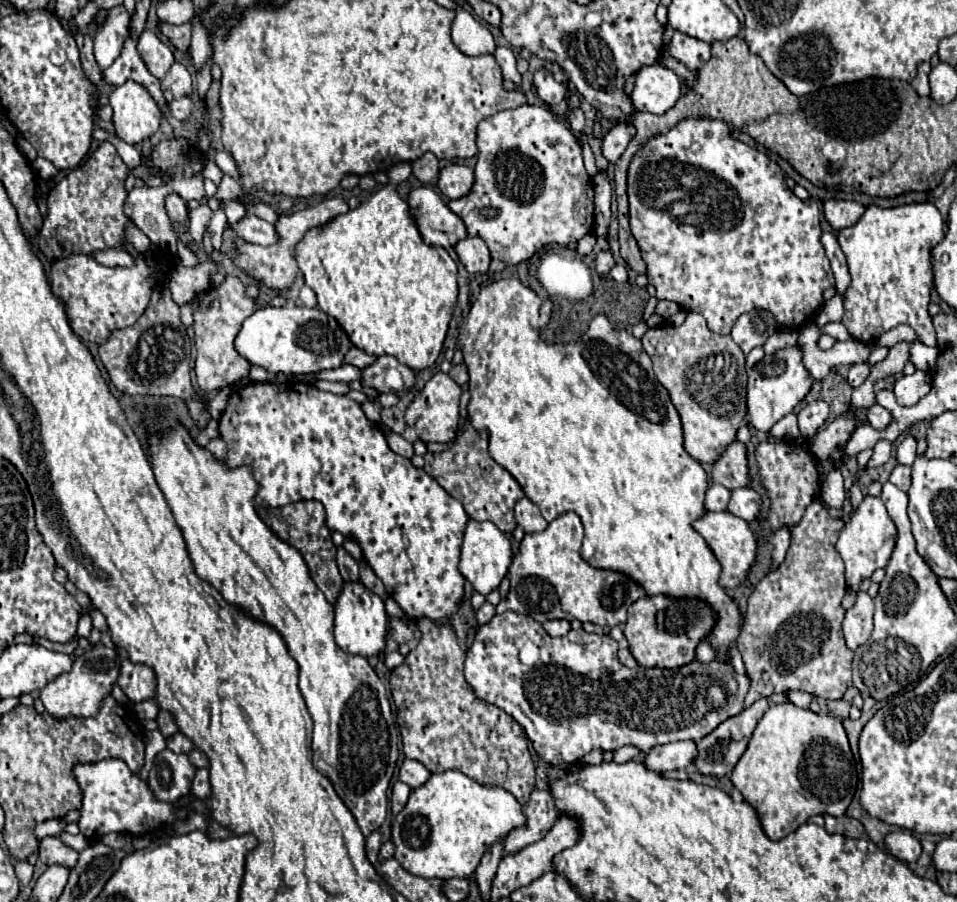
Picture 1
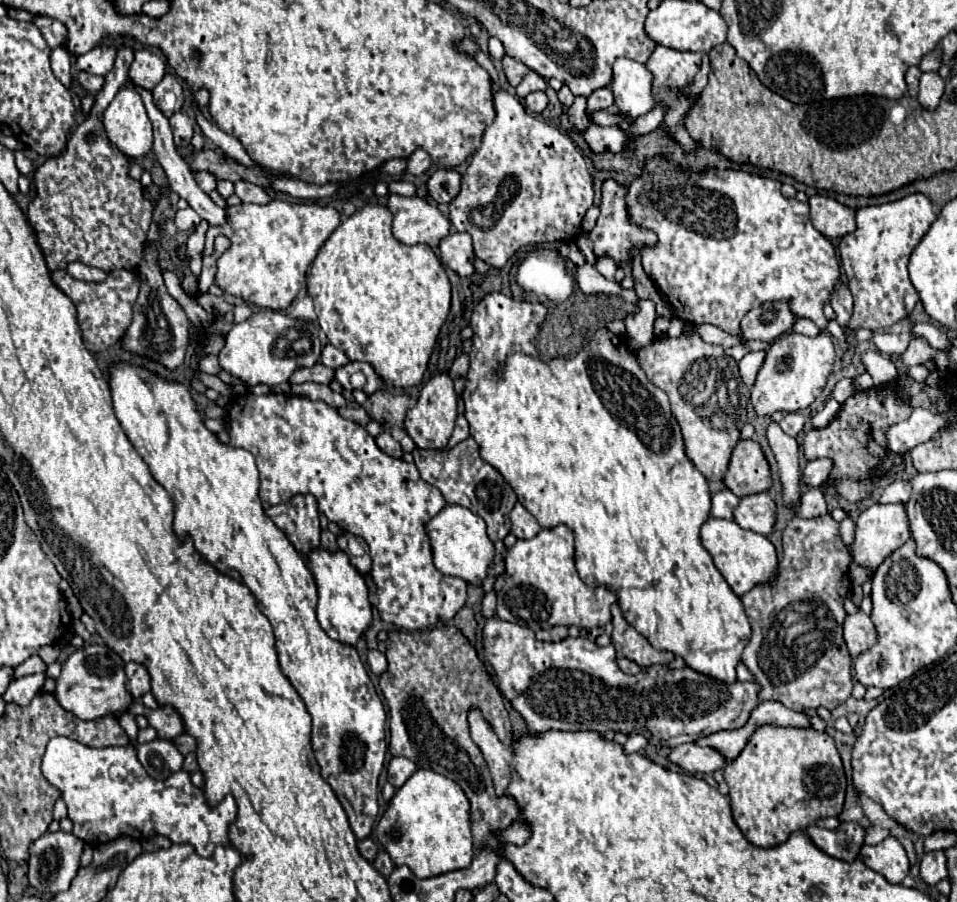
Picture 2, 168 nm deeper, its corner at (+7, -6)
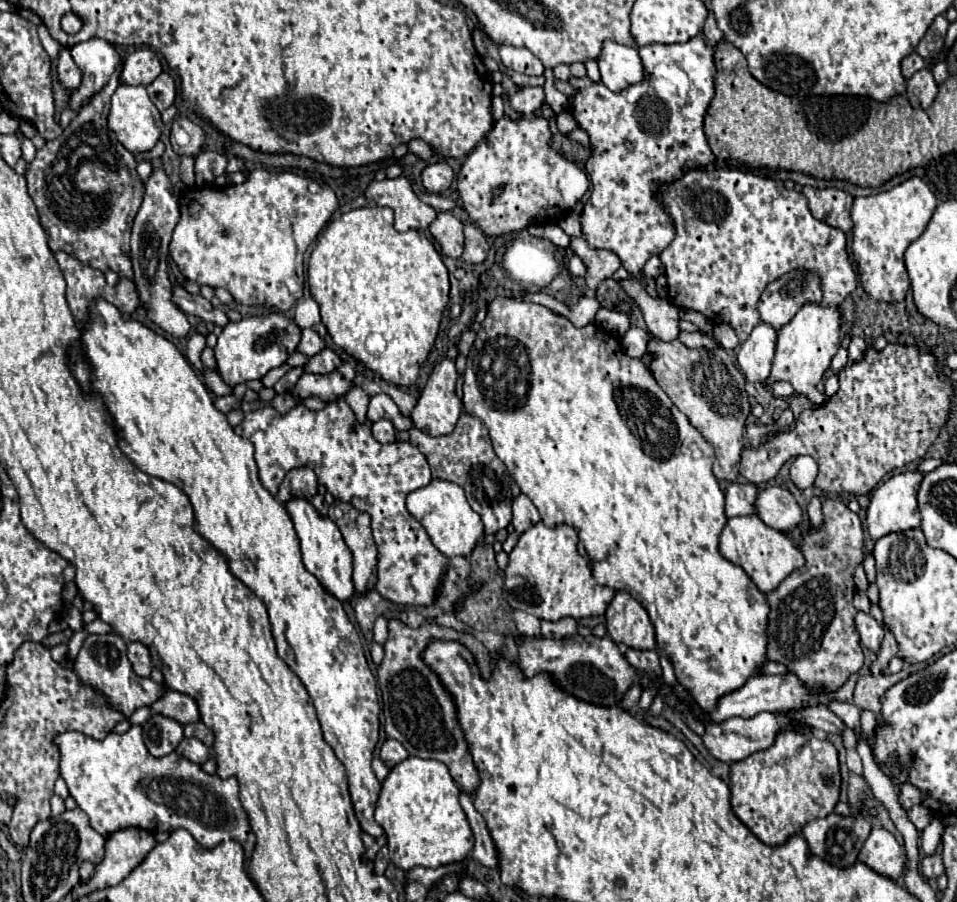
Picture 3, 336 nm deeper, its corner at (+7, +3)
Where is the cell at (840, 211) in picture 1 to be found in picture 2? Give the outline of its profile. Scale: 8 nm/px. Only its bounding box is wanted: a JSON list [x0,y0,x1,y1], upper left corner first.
[809,195,855,239]

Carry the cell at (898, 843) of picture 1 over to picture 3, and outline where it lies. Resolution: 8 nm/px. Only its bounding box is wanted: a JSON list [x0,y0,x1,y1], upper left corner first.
[857,826,905,880]

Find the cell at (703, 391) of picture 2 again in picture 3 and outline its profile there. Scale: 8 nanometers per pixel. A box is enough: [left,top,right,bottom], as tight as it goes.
[647,338,751,482]

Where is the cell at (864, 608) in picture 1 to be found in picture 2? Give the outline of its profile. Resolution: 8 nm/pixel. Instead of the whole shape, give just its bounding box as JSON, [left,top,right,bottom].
[843,587,877,657]

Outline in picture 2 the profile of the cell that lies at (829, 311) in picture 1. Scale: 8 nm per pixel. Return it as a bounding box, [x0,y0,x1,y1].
[825,321,847,349]

